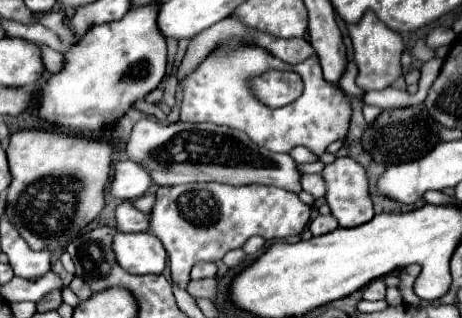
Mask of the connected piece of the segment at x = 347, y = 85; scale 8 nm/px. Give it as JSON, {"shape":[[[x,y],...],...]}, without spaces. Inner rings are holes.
{"shape":[[[351,61],[349,63],[349,67],[347,67],[347,73],[341,77],[341,81],[339,81],[339,87],[347,93],[347,95],[351,95],[351,97],[363,97],[363,89],[359,89],[359,85],[357,85],[357,81],[355,81],[355,77],[357,77],[357,73],[359,73],[359,69],[357,69],[357,65]]]}

